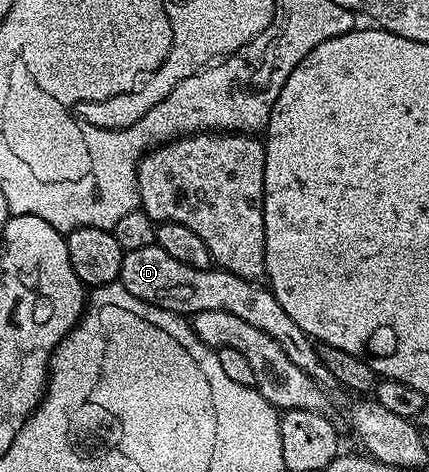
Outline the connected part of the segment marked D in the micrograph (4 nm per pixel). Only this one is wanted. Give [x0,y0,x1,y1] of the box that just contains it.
[119,244,326,380]

